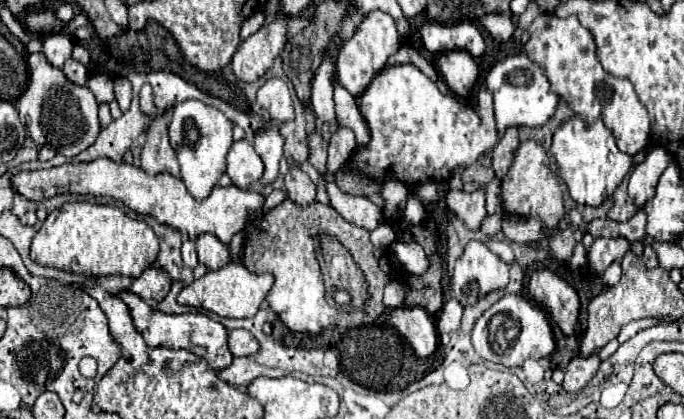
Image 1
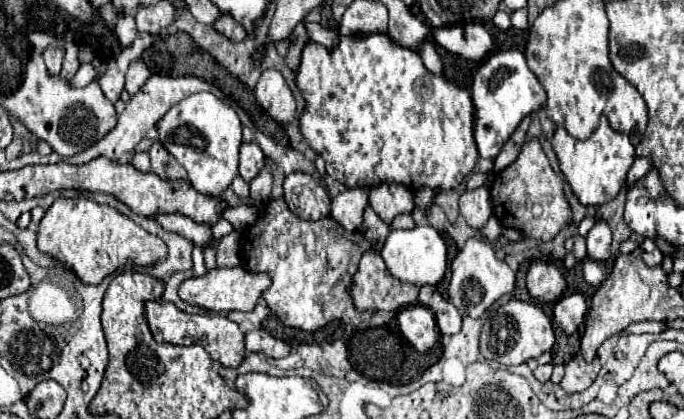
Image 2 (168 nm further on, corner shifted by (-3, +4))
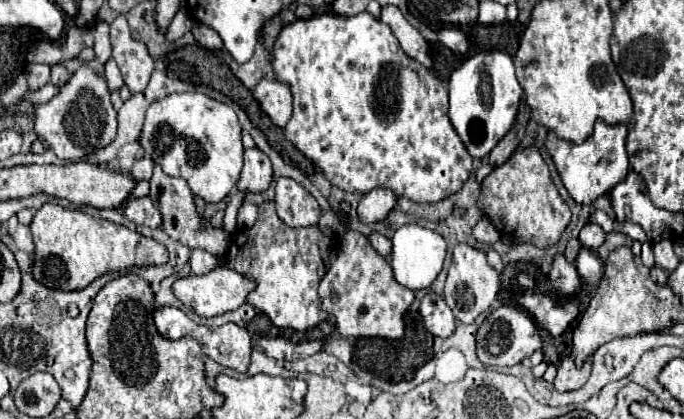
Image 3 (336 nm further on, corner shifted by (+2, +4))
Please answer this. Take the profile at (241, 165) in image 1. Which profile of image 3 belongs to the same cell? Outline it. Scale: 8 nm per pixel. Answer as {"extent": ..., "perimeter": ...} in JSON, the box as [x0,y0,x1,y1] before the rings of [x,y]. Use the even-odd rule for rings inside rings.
{"extent":[237,148,273,194],"perimeter":[[[259,148],[245,150],[245,164],[241,180],[237,184],[239,192],[261,194],[269,188],[271,182],[273,182],[273,166],[269,156],[265,156],[265,152],[261,152]]]}

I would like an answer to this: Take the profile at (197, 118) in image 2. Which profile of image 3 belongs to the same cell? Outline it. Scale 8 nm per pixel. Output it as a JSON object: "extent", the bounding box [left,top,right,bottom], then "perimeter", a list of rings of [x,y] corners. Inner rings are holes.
{"extent":[139,94,243,202],"perimeter":[[[169,94],[155,100],[147,108],[139,144],[167,176],[183,178],[205,202],[221,202],[241,178],[243,144],[237,114],[205,94]]]}

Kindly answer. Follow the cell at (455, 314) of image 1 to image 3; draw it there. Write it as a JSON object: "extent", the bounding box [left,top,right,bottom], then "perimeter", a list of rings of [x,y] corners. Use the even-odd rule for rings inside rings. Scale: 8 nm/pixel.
{"extent":[419,292,455,338],"perimeter":[[[429,292],[419,306],[421,320],[425,328],[439,338],[449,338],[455,332],[455,318],[451,314],[451,308],[445,304],[443,296],[437,296]]]}

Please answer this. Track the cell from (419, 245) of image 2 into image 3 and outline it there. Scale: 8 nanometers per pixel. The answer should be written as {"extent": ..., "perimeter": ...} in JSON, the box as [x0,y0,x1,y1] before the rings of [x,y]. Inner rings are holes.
{"extent":[391,224,447,290],"perimeter":[[[409,224],[409,226],[401,226],[395,234],[393,234],[393,254],[391,254],[391,266],[393,266],[393,274],[395,280],[411,290],[421,290],[421,288],[429,288],[433,284],[433,280],[439,276],[439,272],[443,270],[443,260],[447,254],[447,244],[443,240],[443,236],[439,236],[437,232],[417,226],[417,224]]]}

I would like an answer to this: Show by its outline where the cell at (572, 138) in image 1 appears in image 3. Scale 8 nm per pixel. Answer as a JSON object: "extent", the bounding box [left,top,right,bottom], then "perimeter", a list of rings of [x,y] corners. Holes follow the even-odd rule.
{"extent":[547,120,629,204],"perimeter":[[[603,120],[595,122],[595,132],[583,142],[573,144],[567,140],[561,140],[555,136],[555,132],[547,134],[547,150],[553,156],[553,162],[557,166],[557,172],[567,188],[567,192],[573,196],[577,204],[591,204],[599,196],[607,194],[615,184],[619,184],[629,170],[627,150],[625,150],[625,138],[627,138],[627,126],[625,124],[605,124]]]}

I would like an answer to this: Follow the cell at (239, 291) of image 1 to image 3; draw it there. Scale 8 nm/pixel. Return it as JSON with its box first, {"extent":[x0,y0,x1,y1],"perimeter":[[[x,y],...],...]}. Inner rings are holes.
{"extent":[173,266,255,318],"perimeter":[[[217,266],[215,270],[207,272],[207,274],[201,274],[201,276],[195,276],[195,274],[189,274],[185,278],[179,278],[175,280],[173,284],[173,294],[185,304],[185,306],[191,306],[195,310],[195,314],[203,316],[203,318],[213,318],[213,316],[219,316],[219,314],[225,314],[229,310],[237,310],[247,294],[255,288],[255,282],[253,280],[247,280],[245,276],[237,274],[235,270],[227,268],[227,266]]]}

